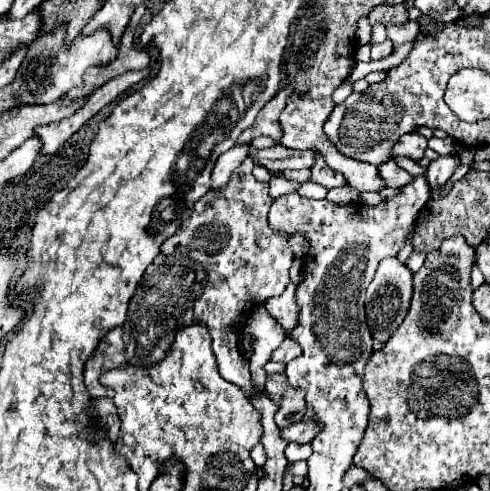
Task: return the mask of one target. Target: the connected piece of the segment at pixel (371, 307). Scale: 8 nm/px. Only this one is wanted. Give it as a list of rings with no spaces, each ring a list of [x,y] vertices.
[[[384,258],[366,292],[366,316],[368,316],[368,326],[372,332],[372,338],[376,338],[380,342],[390,340],[390,336],[398,330],[398,326],[406,318],[406,312],[410,308],[410,298],[412,298],[410,268],[406,264],[402,264],[398,258]]]

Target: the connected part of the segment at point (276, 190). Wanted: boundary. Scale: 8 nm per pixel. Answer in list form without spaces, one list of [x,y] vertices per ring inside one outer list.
[[[283,174],[272,175],[269,181],[269,193],[272,198],[277,198],[291,192],[295,192],[301,183],[287,179]]]

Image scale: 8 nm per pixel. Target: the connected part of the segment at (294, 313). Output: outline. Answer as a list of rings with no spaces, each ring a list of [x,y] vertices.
[[[288,284],[286,290],[276,296],[270,298],[266,302],[266,310],[282,324],[282,328],[286,332],[292,332],[298,326],[298,304],[296,304],[296,286]]]

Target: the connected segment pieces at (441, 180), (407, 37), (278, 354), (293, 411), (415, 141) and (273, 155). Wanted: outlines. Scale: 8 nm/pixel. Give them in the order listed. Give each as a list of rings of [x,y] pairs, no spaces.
[[[456,154],[438,156],[436,160],[432,160],[430,166],[428,166],[428,170],[426,170],[426,180],[430,184],[430,190],[442,188],[458,166],[460,166],[460,158]]]
[[[408,20],[406,24],[400,24],[400,26],[388,24],[388,38],[394,40],[396,46],[400,46],[400,44],[404,44],[404,42],[416,40],[418,30],[420,30],[420,22],[418,22],[418,20]]]
[[[286,338],[286,340],[284,340],[284,342],[274,350],[272,360],[274,360],[274,362],[284,362],[284,364],[288,364],[290,360],[298,358],[300,354],[302,354],[300,344],[298,344],[296,340],[292,340],[292,338]]]
[[[278,374],[266,378],[266,390],[272,398],[280,402],[280,410],[276,412],[276,424],[280,428],[286,428],[294,422],[300,422],[306,414],[306,400],[302,388],[292,388],[288,380]]]
[[[412,132],[410,136],[402,136],[402,140],[394,144],[390,158],[410,158],[412,162],[420,162],[424,158],[426,148],[428,148],[428,140],[422,134]]]
[[[282,144],[266,148],[266,150],[256,150],[254,146],[250,146],[248,154],[252,158],[256,158],[258,164],[268,168],[270,172],[292,170],[292,168],[312,168],[314,166],[314,154],[312,152],[286,148]]]

